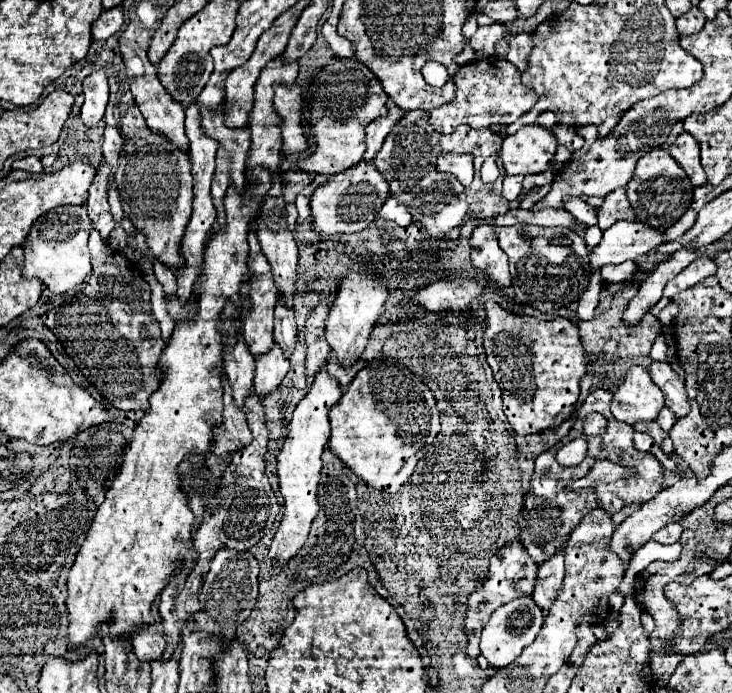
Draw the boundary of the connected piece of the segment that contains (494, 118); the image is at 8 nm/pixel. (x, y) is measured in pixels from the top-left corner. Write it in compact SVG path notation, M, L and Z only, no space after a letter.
M474 61L470 65L464 65L458 69L458 73L452 77L456 83L456 97L454 101L432 109L428 113L428 121L432 129L440 135L454 133L458 125L474 125L474 127L488 127L488 125L510 125L524 113L528 113L536 105L536 93L532 89L526 89L520 81L518 69L510 65L510 61Z

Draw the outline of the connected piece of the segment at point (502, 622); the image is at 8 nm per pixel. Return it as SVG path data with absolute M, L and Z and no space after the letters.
M520 597L518 601L510 601L510 605L498 607L492 613L486 627L482 629L482 639L480 639L480 651L488 659L488 665L494 671L512 665L516 657L522 653L522 649L534 641L534 637L542 627L542 621L544 613L538 609L538 605L534 605L534 599L530 597Z

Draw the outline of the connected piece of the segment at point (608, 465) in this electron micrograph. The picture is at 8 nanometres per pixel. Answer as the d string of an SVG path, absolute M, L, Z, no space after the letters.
M596 461L586 477L572 483L572 489L590 487L592 483L598 483L598 481L616 481L616 479L622 479L628 475L630 475L630 469L626 469L622 465L616 465L612 461Z

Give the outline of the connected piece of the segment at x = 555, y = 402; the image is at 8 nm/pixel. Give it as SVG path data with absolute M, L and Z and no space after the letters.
M488 301L488 327L484 333L484 349L494 379L502 389L502 409L508 423L520 435L556 429L576 409L580 395L580 379L586 373L586 353L578 327L564 317L538 321L536 317L520 317L510 313L510 331L496 333L498 303Z

